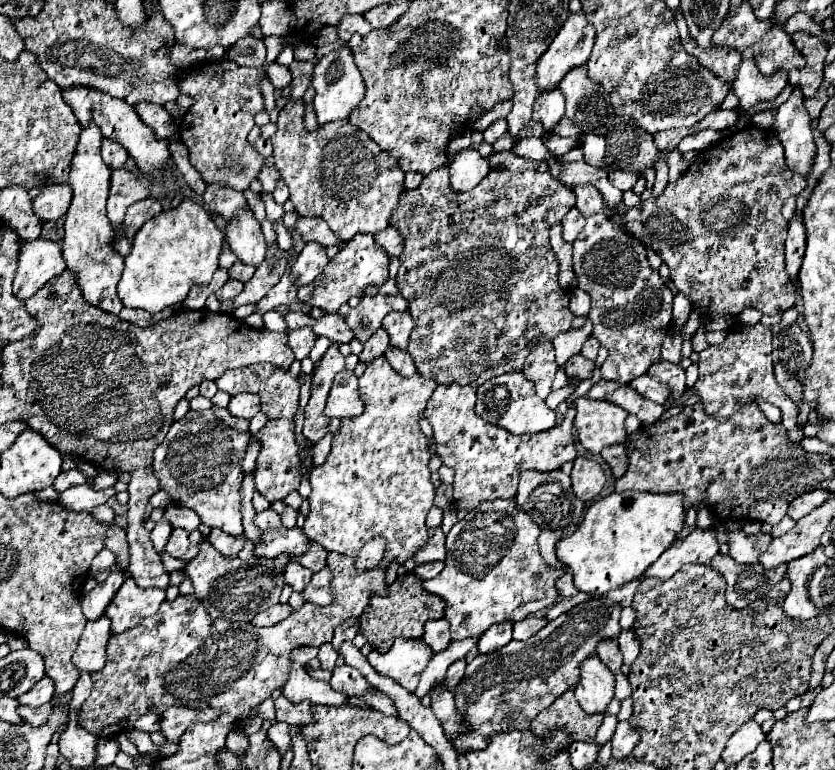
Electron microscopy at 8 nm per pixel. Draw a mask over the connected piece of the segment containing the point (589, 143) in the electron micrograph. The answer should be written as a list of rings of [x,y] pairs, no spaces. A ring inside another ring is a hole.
[[[584,134],[584,136],[580,138],[580,142],[582,142],[580,150],[584,152],[584,162],[588,162],[588,164],[592,164],[592,166],[604,168],[604,162],[602,162],[602,158],[604,158],[604,146],[606,146],[604,136]]]

